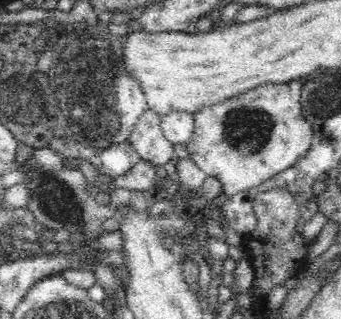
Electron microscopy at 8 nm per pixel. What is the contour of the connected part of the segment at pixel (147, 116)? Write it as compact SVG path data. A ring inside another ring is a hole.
M147 109L132 128L129 136L132 148L140 158L150 162L152 166L164 166L174 157L174 145L161 129L161 115Z

